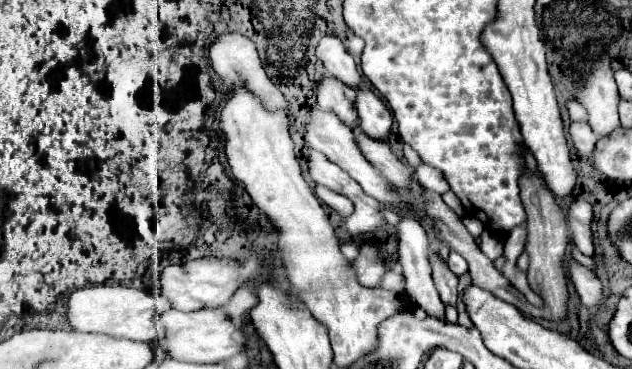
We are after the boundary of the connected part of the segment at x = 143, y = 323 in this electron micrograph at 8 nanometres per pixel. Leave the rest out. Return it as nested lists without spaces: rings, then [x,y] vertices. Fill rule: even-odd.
[[[85,287],[77,289],[67,299],[67,325],[71,331],[81,333],[103,333],[117,339],[129,341],[157,341],[163,339],[163,329],[157,325],[157,315],[169,309],[169,301],[157,295],[153,297],[145,289],[129,289],[129,287]]]

